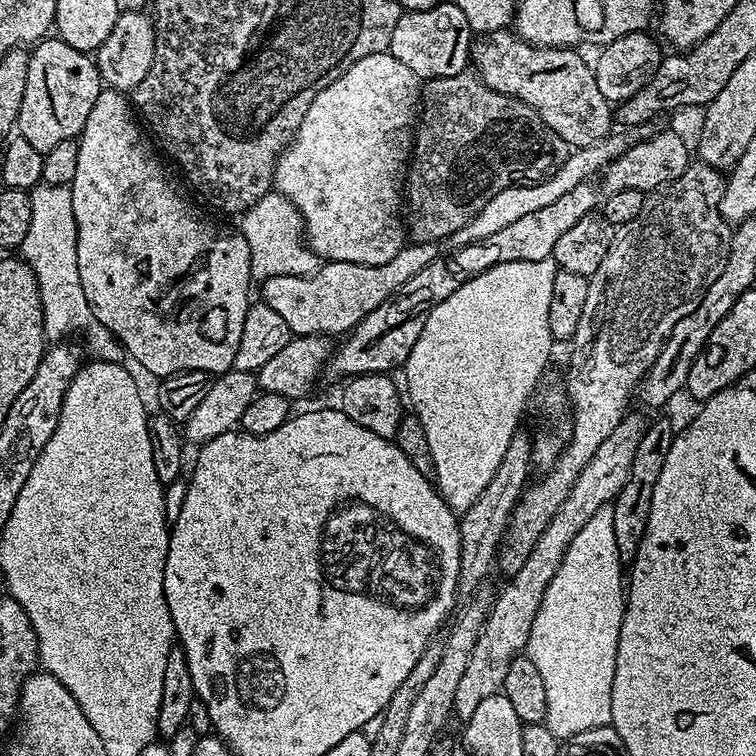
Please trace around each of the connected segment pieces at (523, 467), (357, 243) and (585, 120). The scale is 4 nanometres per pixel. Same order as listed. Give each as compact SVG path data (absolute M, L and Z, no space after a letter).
M518 430L514 434L514 438L510 438L510 446L506 446L506 454L502 454L502 462L498 462L498 470L494 470L494 478L490 478L490 482L486 482L486 490L482 490L482 494L478 494L478 498L474 498L474 506L470 506L470 510L459 513L460 561L458 562L457 597L470 598L481 589L479 588L480 583L487 576L491 566L493 568L494 559L500 551L504 532L508 529L508 519L512 517L514 506L520 501L520 495L524 493L530 482L528 470L532 470L533 466L532 437L527 431L524 433L524 430Z
M386 51L370 54L354 62L354 66L350 66L350 70L342 74L342 78L330 82L330 86L326 86L326 90L322 90L318 98L310 102L310 110L306 110L306 118L302 126L296 132L292 143L280 153L280 159L276 161L274 188L280 195L288 197L292 205L299 210L301 218L304 219L304 235L308 246L315 256L320 257L321 261L337 260L338 262L358 262L366 266L378 266L382 262L390 262L390 258L394 258L394 254L398 254L398 250L404 248L406 220L402 215L402 197L406 192L406 177L410 163L408 157L411 157L414 147L414 129L418 123L421 91L422 81L414 74L414 70L402 66L398 58L394 58L391 52Z
M501 30L473 39L470 64L490 90L526 102L558 138L565 140L569 149L575 150L604 140L614 128L613 105L598 91L593 65L576 52L579 51L575 47L538 48L527 44L515 31Z

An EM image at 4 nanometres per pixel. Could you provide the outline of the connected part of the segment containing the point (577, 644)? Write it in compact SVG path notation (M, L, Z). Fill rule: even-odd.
M605 506L578 530L578 534L572 542L572 547L568 548L562 558L560 569L554 578L550 578L550 586L546 586L546 594L542 594L542 604L538 606L538 614L534 618L534 626L530 630L530 638L526 649L527 655L531 656L534 666L538 666L538 674L542 674L542 686L546 686L546 718L544 723L548 729L556 735L557 741L563 742L570 739L574 734L582 734L591 728L606 728L612 723L612 687L614 686L614 670L616 669L616 655L618 654L618 638L620 637L620 627L624 617L624 606L626 603L626 584L620 580L620 567L622 561L616 543L614 542L614 514L611 507Z

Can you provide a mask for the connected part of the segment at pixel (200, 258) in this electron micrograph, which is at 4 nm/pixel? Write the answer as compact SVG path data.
M105 87L98 94L98 102L94 102L94 107L90 109L90 118L86 118L86 126L79 134L78 171L70 185L74 202L74 222L78 230L78 274L82 278L82 290L86 290L86 298L98 322L102 322L106 330L113 332L123 344L125 353L129 357L133 356L150 375L156 376L155 378L173 376L179 372L219 374L233 371L238 342L242 342L242 322L246 322L246 310L250 303L248 291L251 290L252 284L254 285L250 246L246 246L243 232L235 227L227 228L224 224L215 224L214 221L207 220L186 197L179 196L175 186L164 177L164 168L160 165L155 151L157 152L157 149L153 141L134 119L134 108L129 97L123 91Z

